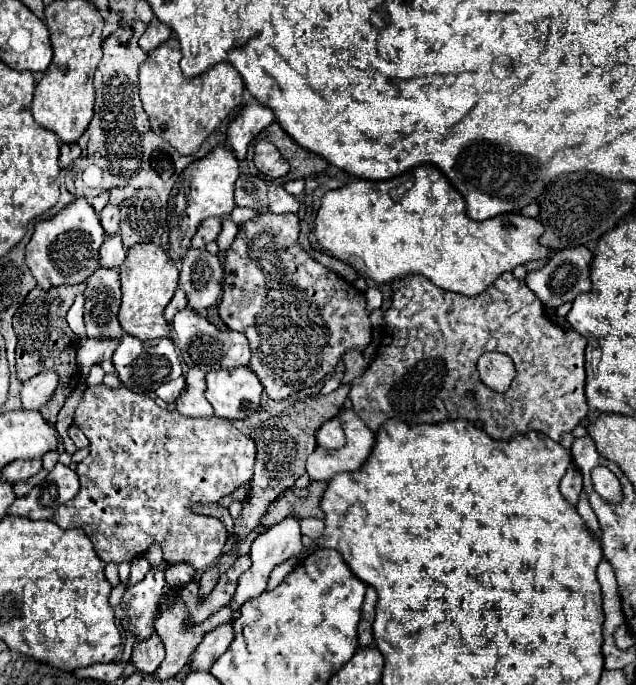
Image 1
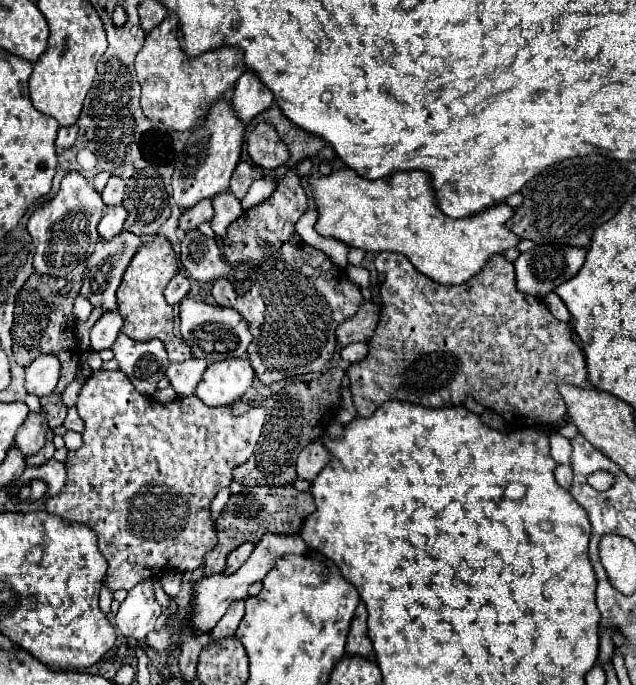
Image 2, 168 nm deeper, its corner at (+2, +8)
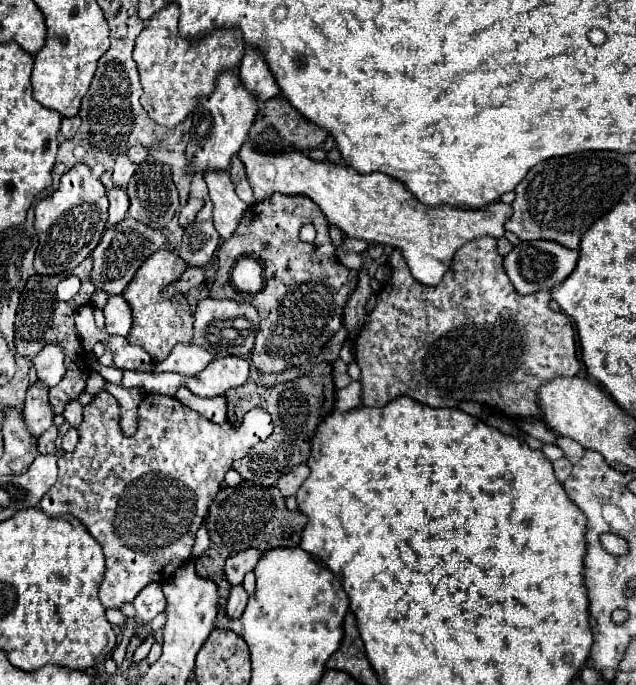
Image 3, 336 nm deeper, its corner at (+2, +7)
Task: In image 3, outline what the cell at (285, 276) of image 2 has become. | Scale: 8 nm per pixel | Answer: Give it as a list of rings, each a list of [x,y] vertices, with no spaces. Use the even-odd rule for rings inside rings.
[[[275,193],[251,205],[239,221],[235,235],[221,243],[217,257],[219,269],[211,297],[249,303],[257,307],[261,315],[255,347],[251,351],[251,361],[261,373],[281,373],[309,363],[343,325],[343,309],[357,287],[357,273],[339,263],[329,239],[327,219],[309,197]],[[307,223],[313,223],[317,229],[313,243],[299,239],[299,229]],[[245,255],[253,255],[263,263],[265,283],[255,295],[241,295],[231,285],[233,261]]]

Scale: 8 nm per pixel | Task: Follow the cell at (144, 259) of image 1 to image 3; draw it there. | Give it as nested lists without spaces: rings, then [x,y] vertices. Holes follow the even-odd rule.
[[[169,249],[155,251],[153,255],[149,255],[149,259],[145,259],[145,263],[141,265],[141,271],[137,271],[137,275],[133,277],[133,283],[129,283],[129,287],[125,289],[125,295],[123,295],[133,311],[133,327],[127,335],[127,341],[133,345],[139,345],[139,347],[145,347],[145,351],[155,361],[167,359],[167,355],[171,353],[171,349],[177,343],[191,341],[191,335],[193,335],[193,317],[189,313],[187,299],[185,297],[165,299],[161,295],[163,285],[177,281],[185,269],[187,269],[187,265],[181,261],[181,257],[177,253],[173,253]]]

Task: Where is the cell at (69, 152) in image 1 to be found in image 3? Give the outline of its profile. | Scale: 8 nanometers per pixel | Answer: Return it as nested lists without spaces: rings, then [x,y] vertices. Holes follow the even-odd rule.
[[[79,117],[63,119],[63,123],[61,123],[61,137],[63,137],[63,139],[73,139],[73,135],[75,135],[77,129],[79,129],[79,125],[81,125],[81,119],[79,119]]]

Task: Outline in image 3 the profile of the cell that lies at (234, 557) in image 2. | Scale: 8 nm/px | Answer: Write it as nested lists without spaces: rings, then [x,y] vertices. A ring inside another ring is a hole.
[[[255,547],[239,551],[237,555],[231,555],[225,563],[225,573],[227,573],[227,581],[231,585],[239,585],[243,581],[243,577],[255,569],[257,561],[261,557],[261,551],[257,551]]]

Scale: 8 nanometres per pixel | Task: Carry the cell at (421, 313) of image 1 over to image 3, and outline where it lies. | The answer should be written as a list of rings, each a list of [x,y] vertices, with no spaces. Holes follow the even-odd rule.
[[[481,237],[481,239],[471,241],[465,247],[461,247],[453,259],[453,267],[447,271],[447,275],[443,277],[443,281],[437,287],[427,287],[427,285],[421,285],[419,281],[415,281],[411,277],[411,271],[405,263],[403,255],[397,249],[389,255],[389,265],[391,265],[393,273],[391,273],[389,281],[385,283],[383,291],[379,293],[377,307],[369,313],[367,325],[363,327],[363,331],[359,333],[359,337],[355,341],[355,361],[361,367],[361,405],[363,407],[383,407],[391,399],[407,395],[407,397],[413,397],[431,407],[457,407],[461,401],[477,401],[477,403],[489,405],[513,419],[541,417],[543,413],[539,407],[537,389],[543,387],[545,383],[553,381],[555,377],[573,377],[579,371],[581,365],[579,365],[577,349],[575,349],[575,329],[573,329],[569,317],[565,313],[555,313],[549,309],[549,301],[551,301],[549,291],[537,291],[535,295],[523,297],[513,289],[513,285],[505,273],[505,267],[503,267],[503,257],[497,253],[497,239]]]

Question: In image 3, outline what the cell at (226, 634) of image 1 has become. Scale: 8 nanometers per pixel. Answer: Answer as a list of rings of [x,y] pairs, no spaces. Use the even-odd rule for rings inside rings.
[[[235,585],[229,593],[229,601],[227,601],[227,607],[225,607],[227,617],[237,619],[243,613],[245,605],[247,605],[247,593],[245,593],[243,585]]]

